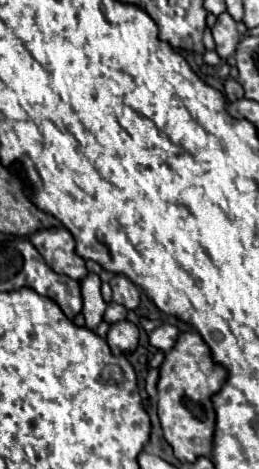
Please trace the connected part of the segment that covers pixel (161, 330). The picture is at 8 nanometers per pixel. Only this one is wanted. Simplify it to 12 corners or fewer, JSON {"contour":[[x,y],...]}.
{"contour":[[163,323],[149,335],[155,349],[169,351],[175,345],[175,325]]}

